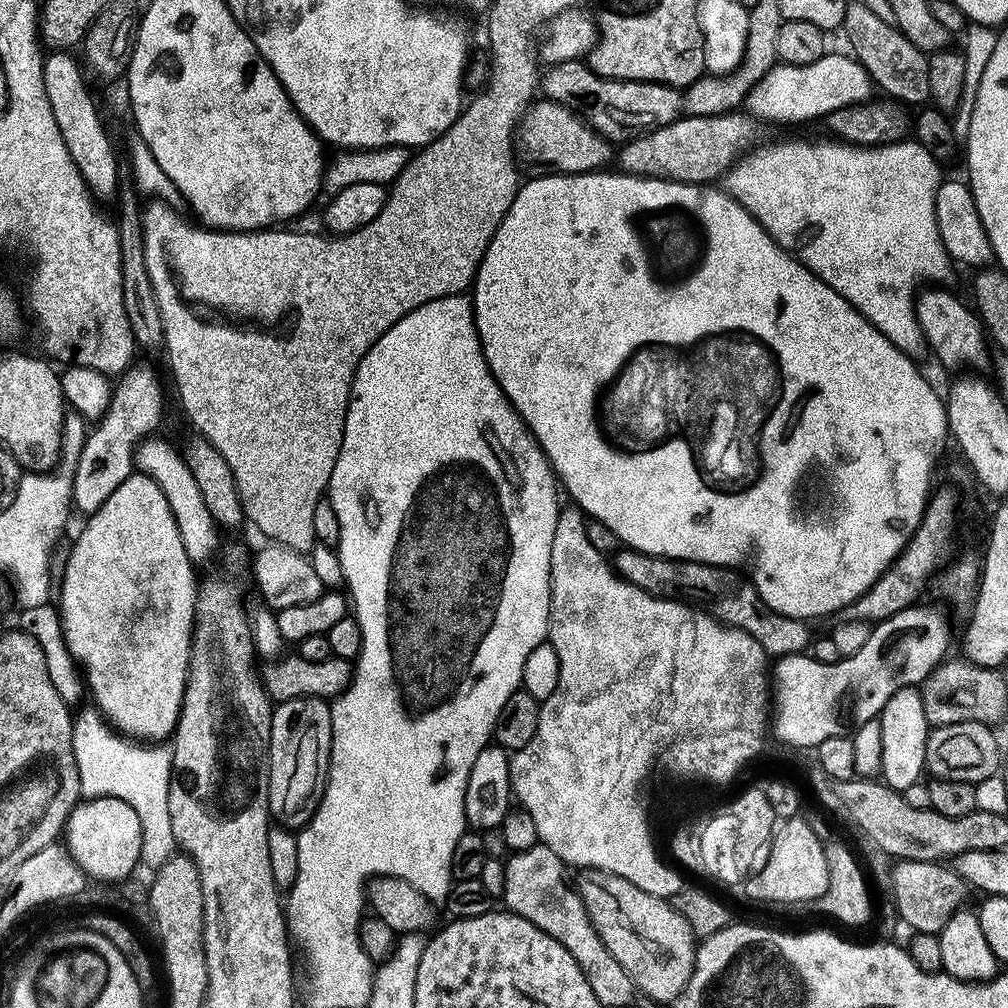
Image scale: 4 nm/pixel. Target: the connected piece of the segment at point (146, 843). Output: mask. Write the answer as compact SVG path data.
M92 706L75 715L72 723L72 738L74 745L74 758L78 765L80 793L85 799L94 797L118 797L126 802L138 816L139 826L142 830L142 842L140 843L140 861L144 866L158 870L175 853L177 842L174 838L170 823L169 810L169 782L166 780L166 768L164 762L154 764L156 758L154 752L142 752L142 745L138 750L124 748L118 739L108 736L109 725Z

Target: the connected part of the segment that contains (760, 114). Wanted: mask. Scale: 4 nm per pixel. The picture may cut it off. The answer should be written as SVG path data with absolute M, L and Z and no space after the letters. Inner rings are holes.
M832 50L818 58L818 62L810 62L810 66L777 63L748 93L746 108L761 121L777 120L780 124L790 124L867 101L870 96L868 86L868 72L859 61L848 54L839 56Z

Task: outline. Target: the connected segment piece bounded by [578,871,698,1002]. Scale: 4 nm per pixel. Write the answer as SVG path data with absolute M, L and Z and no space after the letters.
M593 871L589 876L592 877L584 885L579 885L578 891L588 906L588 913L594 922L594 930L598 930L602 942L606 942L606 950L610 950L610 954L618 958L622 970L630 974L630 978L643 995L657 1002L675 1000L678 994L682 994L686 982L690 982L690 974L694 970L696 961L698 937L692 932L687 918L678 909L673 908L665 897L650 894L634 886L634 882L626 878L597 871Z

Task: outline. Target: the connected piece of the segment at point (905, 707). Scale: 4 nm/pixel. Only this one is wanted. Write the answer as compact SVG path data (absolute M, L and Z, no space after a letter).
M912 686L903 687L898 689L885 704L883 701L878 712L878 719L881 724L882 738L879 771L882 773L883 783L904 793L906 786L914 786L921 779L930 725L926 718L926 710L922 706L919 691Z

